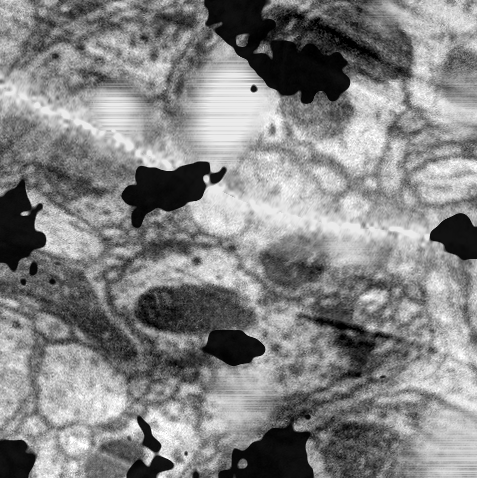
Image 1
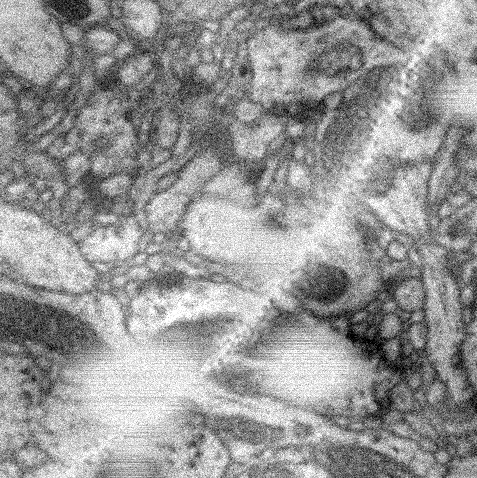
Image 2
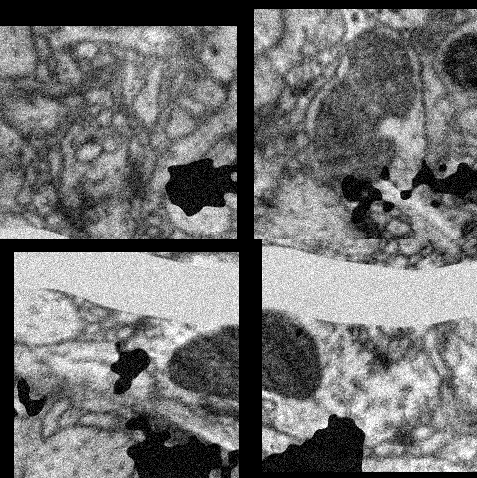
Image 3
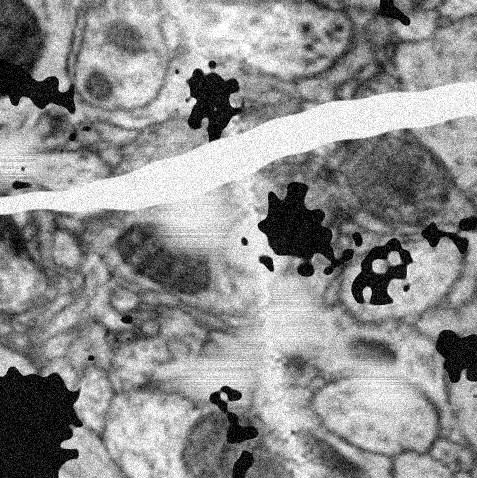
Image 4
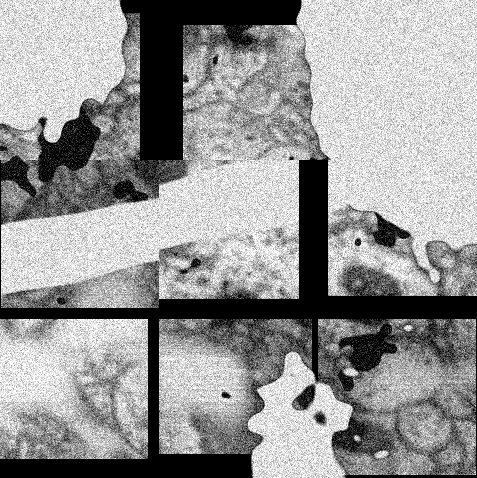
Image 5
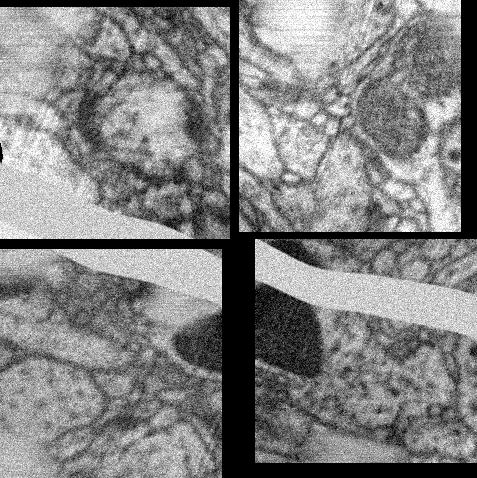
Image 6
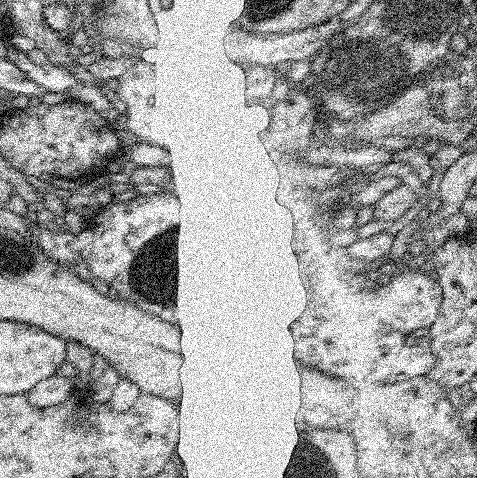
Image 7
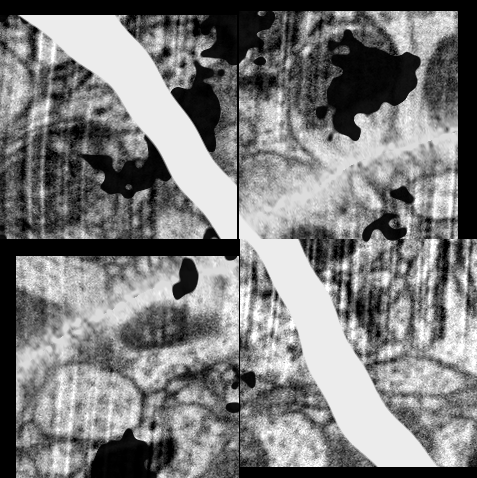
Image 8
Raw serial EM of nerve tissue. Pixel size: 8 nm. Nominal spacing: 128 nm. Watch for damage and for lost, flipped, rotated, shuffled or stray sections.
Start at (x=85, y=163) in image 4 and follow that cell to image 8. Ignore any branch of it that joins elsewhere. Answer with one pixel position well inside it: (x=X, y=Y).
(x=448, y=196)

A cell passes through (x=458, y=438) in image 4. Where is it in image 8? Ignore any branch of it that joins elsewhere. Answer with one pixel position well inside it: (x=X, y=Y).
(x=171, y=324)

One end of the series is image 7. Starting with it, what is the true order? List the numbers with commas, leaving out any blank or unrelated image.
7, 6, 3, 2, 1, 8, 5, 4

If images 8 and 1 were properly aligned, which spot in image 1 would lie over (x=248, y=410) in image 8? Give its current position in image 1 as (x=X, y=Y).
(x=259, y=421)

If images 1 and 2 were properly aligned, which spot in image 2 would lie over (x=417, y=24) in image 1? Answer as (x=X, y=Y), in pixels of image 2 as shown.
(x=454, y=54)

